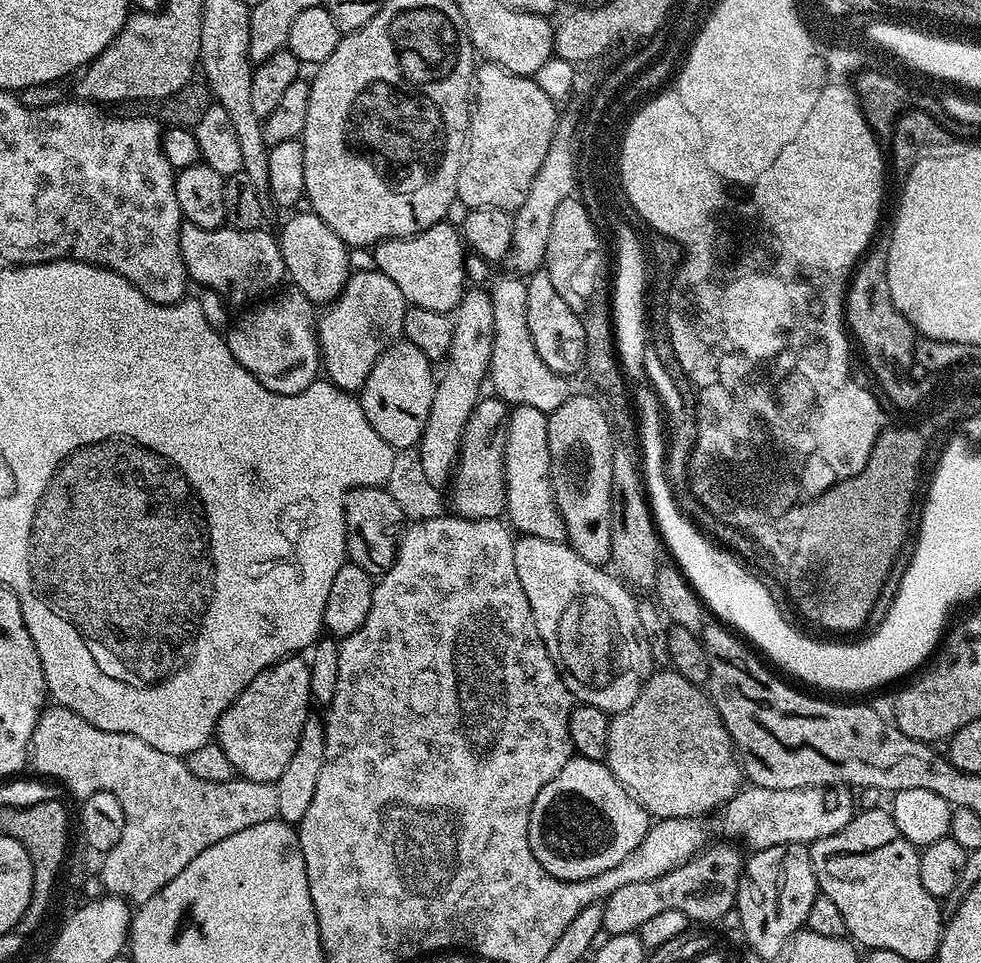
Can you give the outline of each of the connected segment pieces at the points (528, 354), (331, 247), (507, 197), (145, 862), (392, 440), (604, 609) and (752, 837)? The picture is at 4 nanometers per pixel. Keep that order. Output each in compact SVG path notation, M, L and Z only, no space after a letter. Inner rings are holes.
M504 274L501 280L496 280L490 287L492 305L494 306L494 350L492 351L492 361L488 367L490 377L490 388L492 384L495 395L508 406L534 406L534 410L542 410L546 414L551 414L566 402L570 395L569 377L559 376L542 358L538 356L538 350L534 348L534 338L530 338L530 326L526 326L526 283L519 275Z
M313 211L299 212L290 217L284 224L284 229L278 232L284 270L287 279L293 280L295 291L306 294L310 302L317 306L327 306L335 300L348 281L350 269L348 267L347 244L322 222Z
M487 62L481 63L474 72L474 103L470 108L470 123L468 125L468 138L466 141L466 151L464 161L460 164L460 173L458 174L458 186L456 187L456 199L460 200L467 208L497 208L498 210L506 210L515 213L517 208L522 206L522 202L526 202L526 198L530 194L530 186L534 182L534 178L538 174L538 170L542 166L542 162L546 158L546 154L550 150L550 142L557 139L556 132L556 108L557 101L541 88L535 78L530 76L519 76L510 70L506 70L497 64Z
M48 706L40 713L40 721L36 724L30 745L30 764L40 771L37 773L41 777L51 778L67 791L69 788L77 798L95 792L109 792L118 798L122 814L126 814L126 826L122 826L122 838L118 838L111 850L103 853L101 860L104 861L100 864L98 875L107 895L118 896L132 906L142 905L154 898L162 886L178 878L178 874L182 874L182 870L186 870L186 866L190 866L190 862L194 862L202 850L214 846L214 842L222 842L222 838L230 838L230 834L246 830L246 826L258 826L277 817L278 794L275 784L243 778L217 784L202 782L202 778L190 774L187 763L181 757L154 750L150 742L142 742L142 738L134 738L134 734L102 730L69 708Z
M401 338L376 359L374 370L370 370L366 382L360 387L358 399L362 406L362 414L366 414L366 422L374 426L375 432L382 437L382 442L386 442L390 447L403 450L403 448L415 449L419 445L430 414L430 402L434 402L434 390L438 383L437 377L435 375L432 377L432 368L433 361L428 360L426 354L418 350L418 346Z
M520 536L514 546L514 566L518 570L518 582L522 582L522 590L526 590L526 602L530 602L530 610L534 614L534 626L538 626L538 634L542 634L542 642L548 647L550 658L562 678L562 682L568 688L573 701L590 706L598 706L598 710L609 714L615 714L626 710L638 698L638 694L644 688L649 676L654 671L650 646L646 642L646 634L642 630L642 621L638 618L638 600L632 597L629 585L623 579L617 578L613 573L607 571L607 567L591 564L582 558L582 554L575 552L567 542L558 540L543 540L533 536Z
M755 786L741 787L734 798L725 800L711 817L717 837L728 842L749 844L749 849L759 850L783 844L807 844L821 840L852 821L854 796L847 787L799 788L798 790L770 790Z

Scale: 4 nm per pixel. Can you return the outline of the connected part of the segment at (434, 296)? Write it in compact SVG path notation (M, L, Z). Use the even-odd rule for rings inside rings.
M441 222L430 226L425 232L419 232L417 236L399 236L393 240L383 240L375 245L374 253L377 260L376 271L386 274L398 290L402 290L402 298L411 307L422 310L434 310L435 312L453 313L458 302L464 297L466 285L464 285L464 252L466 245L462 239L461 229L453 224Z

